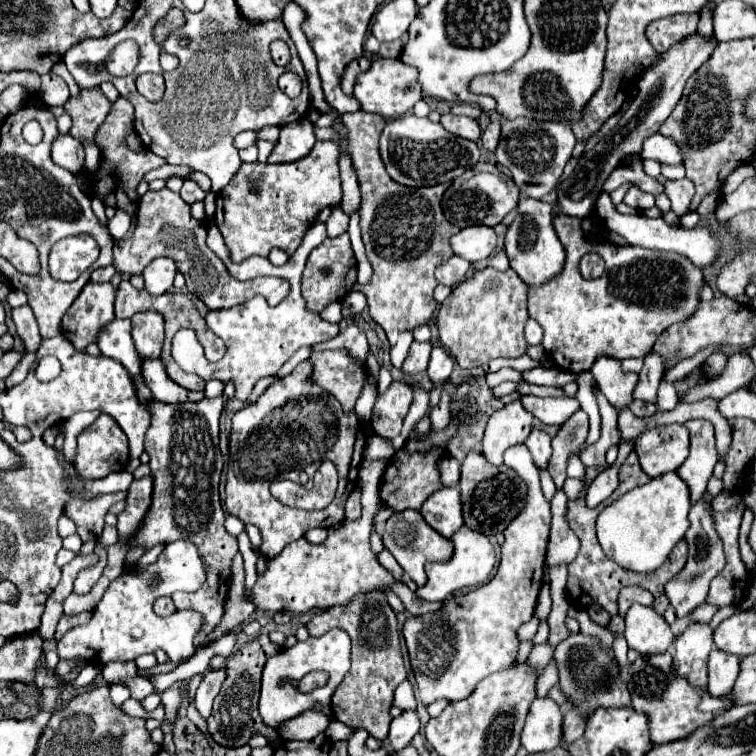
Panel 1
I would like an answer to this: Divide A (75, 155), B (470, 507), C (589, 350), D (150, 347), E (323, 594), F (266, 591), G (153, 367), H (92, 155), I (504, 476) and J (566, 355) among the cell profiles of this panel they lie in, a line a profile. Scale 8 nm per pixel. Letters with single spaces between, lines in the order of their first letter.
A
B I
C J
D
E F
G
H

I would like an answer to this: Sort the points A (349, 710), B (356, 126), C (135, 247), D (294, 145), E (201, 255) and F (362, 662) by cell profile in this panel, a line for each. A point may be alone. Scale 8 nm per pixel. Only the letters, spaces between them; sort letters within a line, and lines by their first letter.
A F
B
C E
D

